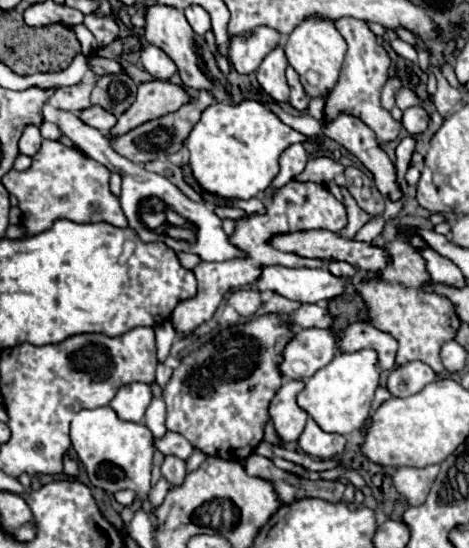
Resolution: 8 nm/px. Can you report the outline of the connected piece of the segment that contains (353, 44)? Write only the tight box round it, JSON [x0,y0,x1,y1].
[325,17,401,143]

